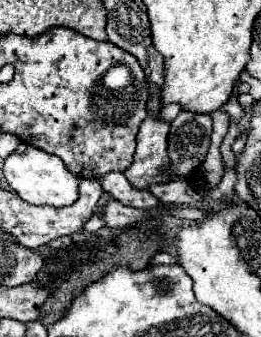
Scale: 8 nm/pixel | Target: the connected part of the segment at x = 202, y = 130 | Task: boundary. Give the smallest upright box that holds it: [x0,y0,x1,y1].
[167,111,213,179]

